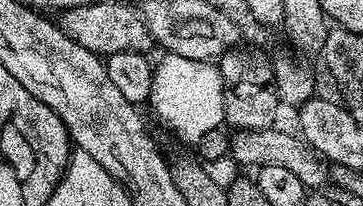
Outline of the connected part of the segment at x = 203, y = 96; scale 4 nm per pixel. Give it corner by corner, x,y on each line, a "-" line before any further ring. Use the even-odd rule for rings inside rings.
168,51
162,56
161,65
156,65
153,74
153,92
156,106
159,106
159,118
173,116
174,130
185,136
189,146
196,145
207,130
226,123
225,83
220,67
207,60
195,61

